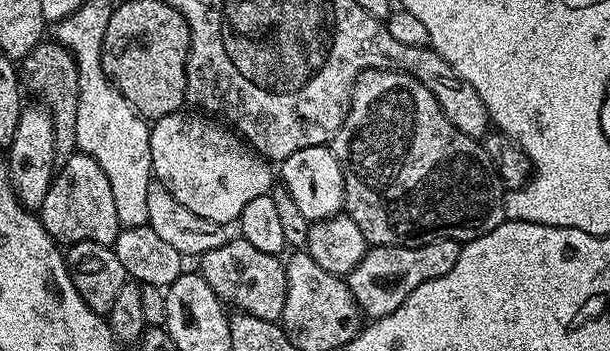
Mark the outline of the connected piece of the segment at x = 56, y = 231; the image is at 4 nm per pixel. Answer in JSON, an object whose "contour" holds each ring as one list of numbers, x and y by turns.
{"contour":[[76,152,57,167,48,188,48,196,44,196,40,217,46,231,59,244,95,242,113,247,120,229,116,216,116,199,112,197,112,184,108,184,104,168,100,168,92,156,81,152]]}

